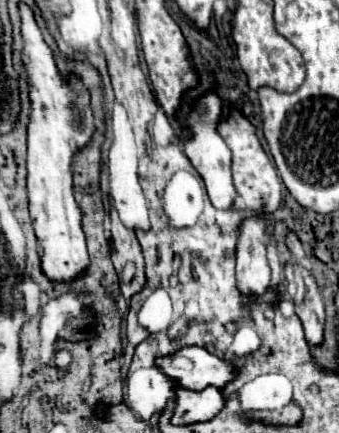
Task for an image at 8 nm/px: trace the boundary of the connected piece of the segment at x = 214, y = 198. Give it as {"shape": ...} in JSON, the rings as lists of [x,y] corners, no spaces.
{"shape":[[[208,93],[204,97],[200,97],[192,111],[188,113],[188,121],[186,121],[186,127],[192,131],[192,139],[186,141],[186,155],[190,159],[190,163],[194,165],[194,169],[200,173],[200,177],[204,179],[206,183],[206,191],[208,191],[208,197],[212,201],[212,205],[216,209],[230,209],[234,207],[234,201],[238,197],[234,185],[232,185],[232,153],[228,151],[228,145],[224,143],[224,139],[218,135],[216,131],[216,125],[218,121],[222,119],[222,101],[216,93]]]}

